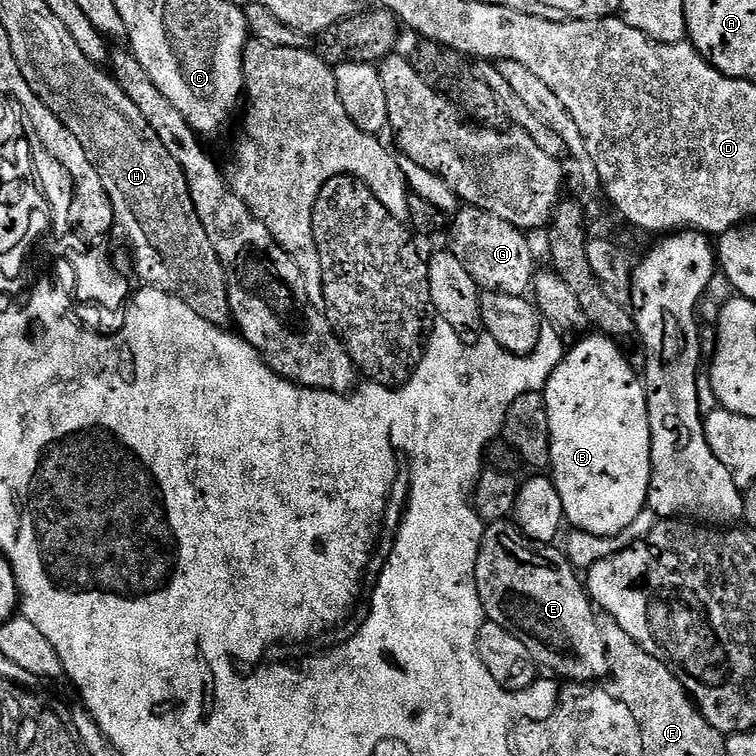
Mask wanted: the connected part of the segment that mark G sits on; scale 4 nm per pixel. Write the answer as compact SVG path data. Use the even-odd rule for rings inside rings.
M471 206L461 207L452 221L450 224L450 232L452 228L450 250L456 255L458 262L462 262L462 266L466 266L470 278L474 278L474 282L481 290L501 292L511 296L527 297L529 295L538 266L532 261L532 244L524 237L527 235L521 229L516 228L510 222L502 222L502 218L494 218L494 214L490 214L486 210Z

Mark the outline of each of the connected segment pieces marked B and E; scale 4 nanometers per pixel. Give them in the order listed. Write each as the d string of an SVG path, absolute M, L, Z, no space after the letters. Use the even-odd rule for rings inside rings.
M588 334L565 351L562 362L550 374L542 393L550 426L550 479L562 498L565 521L577 532L613 536L648 507L652 473L652 431L648 421L648 394L644 381L632 369L625 349L607 336Z
M511 519L493 520L485 527L476 563L476 585L485 617L498 622L502 630L510 630L530 650L537 665L541 669L549 668L553 677L564 682L592 684L609 675L608 651L600 633L601 621L596 621L597 609L581 577L579 580L576 576L579 576L577 569L559 547L526 538Z

